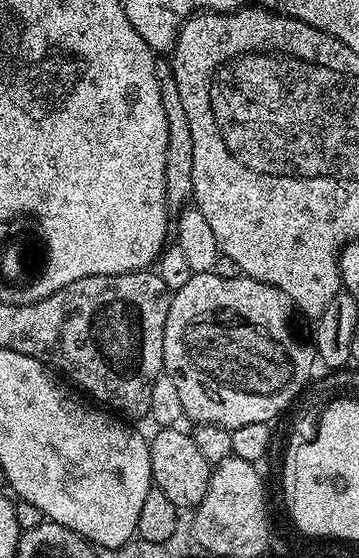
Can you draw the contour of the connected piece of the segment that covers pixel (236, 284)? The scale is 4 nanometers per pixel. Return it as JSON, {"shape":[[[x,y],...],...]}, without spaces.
{"shape":[[[196,272],[189,278],[189,282],[185,282],[185,286],[181,286],[181,290],[177,290],[171,296],[171,305],[169,306],[169,314],[165,318],[165,338],[163,339],[163,372],[169,378],[173,378],[173,386],[177,386],[177,395],[181,397],[181,406],[183,407],[183,415],[189,421],[195,424],[216,424],[222,428],[240,428],[241,426],[249,426],[253,420],[262,420],[263,417],[272,416],[272,413],[278,412],[279,408],[283,408],[283,405],[287,404],[287,400],[291,399],[295,389],[299,388],[299,384],[303,382],[304,376],[308,375],[308,369],[313,365],[313,352],[309,348],[304,348],[295,345],[294,339],[290,339],[288,333],[293,329],[293,323],[291,323],[291,312],[293,313],[293,305],[291,299],[285,295],[281,289],[277,286],[269,286],[265,282],[260,280],[254,280],[252,276],[237,275],[233,278],[221,278],[215,272]]]}

